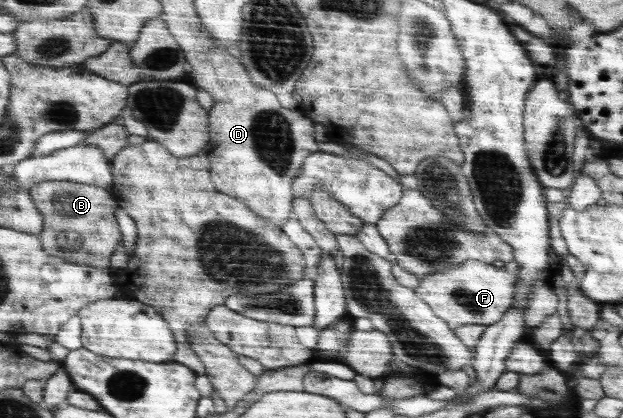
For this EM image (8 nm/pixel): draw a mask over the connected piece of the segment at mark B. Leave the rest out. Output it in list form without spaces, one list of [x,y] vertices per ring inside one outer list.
[[[51,180],[51,181],[40,181],[39,183],[33,185],[33,187],[30,187],[28,190],[30,191],[30,195],[34,200],[34,202],[36,203],[36,206],[39,207],[39,211],[42,213],[44,217],[44,230],[42,231],[42,233],[38,234],[38,237],[39,239],[43,239],[43,241],[41,241],[41,243],[43,243],[42,246],[44,248],[47,247],[47,249],[45,250],[48,253],[50,253],[52,256],[59,257],[71,263],[89,264],[90,266],[101,269],[109,267],[109,257],[113,255],[115,247],[117,247],[117,245],[120,244],[119,241],[121,241],[121,230],[119,229],[119,224],[114,212],[119,207],[119,205],[117,204],[117,201],[111,194],[109,188],[104,188],[95,184],[91,185],[76,181]]]

